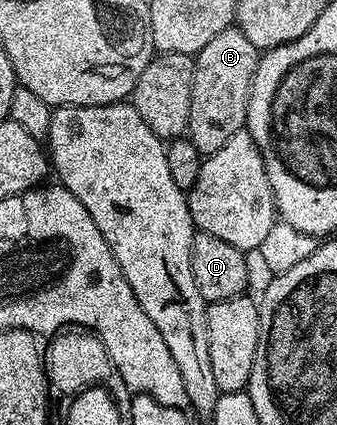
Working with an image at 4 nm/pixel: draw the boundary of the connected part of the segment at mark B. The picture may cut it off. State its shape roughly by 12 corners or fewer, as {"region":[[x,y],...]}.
{"region":[[239,27],[195,54],[187,138],[202,155],[248,123],[261,50]]}

